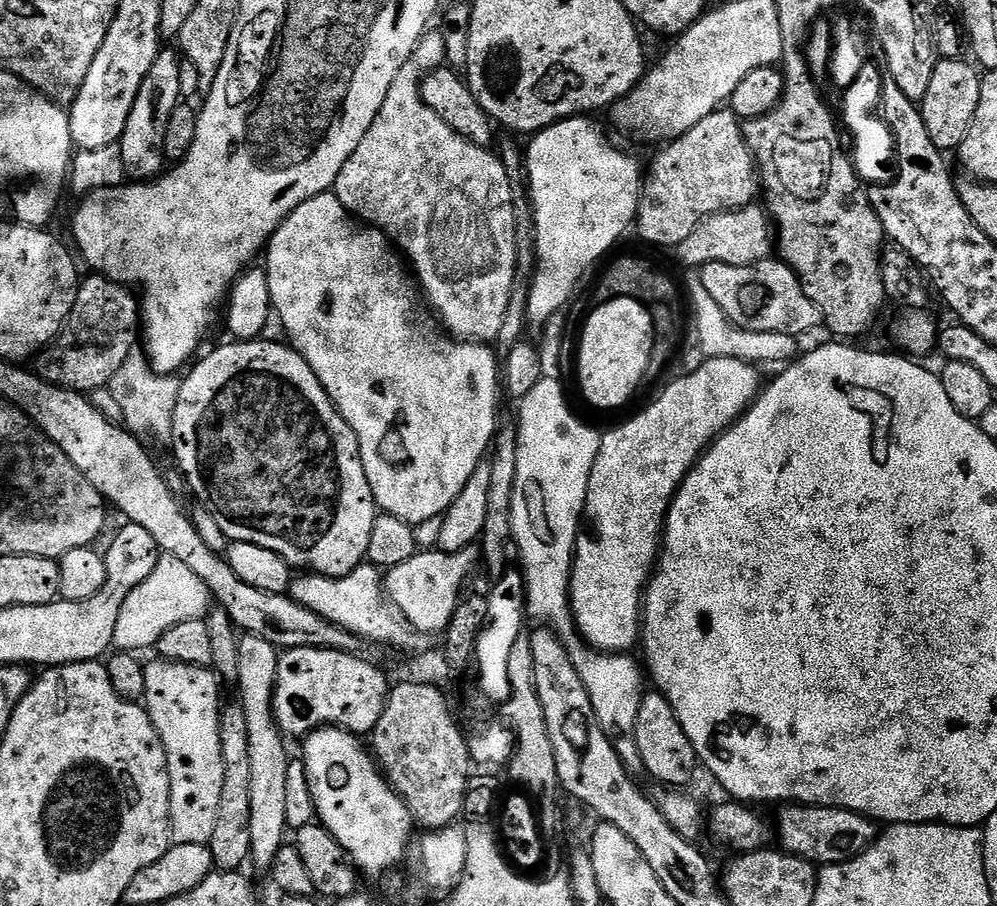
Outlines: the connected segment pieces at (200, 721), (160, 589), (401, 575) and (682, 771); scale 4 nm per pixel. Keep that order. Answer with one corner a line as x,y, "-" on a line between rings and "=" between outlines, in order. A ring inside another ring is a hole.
159,658
154,662
145,663
146,670
146,694
143,703
148,710
148,716
152,719
152,725
156,728
156,733
160,736
160,741
166,754
168,763
168,777
170,778
170,826
172,827
173,844
206,844
214,834
214,825
218,823
218,805
222,802
222,778
226,778
226,766
222,766
222,734
220,733
220,710
222,699
220,700
221,681
218,679
212,668
199,668
198,666
186,666
178,662
170,662
=
177,560
161,562
156,565
154,574
150,574
142,586
133,590
122,606
118,614
118,626
114,626
112,643
119,651
133,654
139,653
139,648
151,649
160,641
162,634
170,630
170,626
178,626
178,622
205,619
213,604
212,593
208,591
206,582
202,582
194,570
182,566
182,562
=
475,547
464,548
460,552
443,550
420,550
410,562
387,569
382,580
382,588
391,607
418,632
443,633
456,609
456,602
465,591
464,583
478,562
=
648,690
640,697
638,718
634,722
634,742
644,763
644,772
652,775
658,783
669,784
672,790
680,790
683,784
691,782
692,775
698,769
696,751
674,714
674,706
670,706
661,692

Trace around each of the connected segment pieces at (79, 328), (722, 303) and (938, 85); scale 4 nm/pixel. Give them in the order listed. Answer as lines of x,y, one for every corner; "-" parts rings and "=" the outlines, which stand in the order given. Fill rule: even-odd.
92,274
77,287
72,313
49,351
45,377
51,384
83,394
107,389
126,358
138,348
141,336
142,304
137,293
127,284
=
769,258
750,266
726,266
714,262
699,269
698,279
706,286
710,298
722,308
722,314
739,328
803,338
807,332
821,327
819,310
810,298
806,298
795,272
779,259
=
937,59
930,78
923,85
924,101
918,107
926,122
926,134
930,134
930,142
940,149
941,153
959,149
960,143
966,138
970,126
974,122
974,114
980,101
981,73
976,73
975,63
967,64
967,59

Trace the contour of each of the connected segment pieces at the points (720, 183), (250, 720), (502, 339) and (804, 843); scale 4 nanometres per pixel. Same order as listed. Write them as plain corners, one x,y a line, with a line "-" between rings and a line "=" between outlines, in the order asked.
721,110
710,114
706,118
702,118
702,122
698,122
698,126
690,126
690,130
686,130
686,134
675,137
671,142
665,143
664,148
652,160
652,169
647,169
646,179
642,184
642,191
640,194
640,208
636,211
636,218
634,221
635,231
640,231
640,236
648,244
657,244
660,248
672,248
672,250
679,249
682,242
686,242
686,238
690,238
690,234
694,234
694,230
703,222
708,216
713,216
719,212
735,212
738,208
745,208
747,204
753,203
758,196
758,169
756,166
756,159
752,157
751,150
748,149
748,143
744,141
744,131
742,129
741,121
731,110
=
245,635
238,646
238,678
234,682
235,687
240,687
238,702
242,710
246,710
246,727
250,738
250,857
251,863
257,864
264,870
271,869
278,850
285,847
284,832
289,831
286,822
286,770
290,763
286,737
276,724
272,713
272,699
276,689
278,678
278,662
281,653
270,642
266,642
257,636
=
504,144
500,148
500,160
504,163
506,183
512,191
512,205
516,219
516,281
512,287
510,304
506,306
506,318
502,318
502,330
497,334
495,343
500,344
499,351
508,353
514,345
525,339
524,327
529,327
528,318
528,290
532,273
536,271
536,234
532,221
532,206
528,203
528,190
526,187
526,173
524,171
524,156
512,144
=
789,803
780,810
779,847
815,866
841,864
852,860
865,852
878,835
877,825
873,821
845,808
817,808
807,804

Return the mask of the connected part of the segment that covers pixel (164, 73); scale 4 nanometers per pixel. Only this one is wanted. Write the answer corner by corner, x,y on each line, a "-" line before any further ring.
163,49
150,68
150,74
142,82
142,88
135,98
134,107
127,118
126,130
119,146
123,158
126,176
136,182
147,182
156,179
163,173
166,166
165,134
169,125
170,116
181,103
181,87
179,85
181,57
173,49

